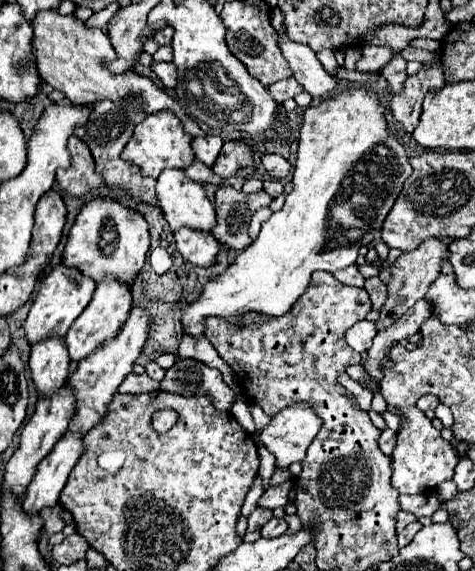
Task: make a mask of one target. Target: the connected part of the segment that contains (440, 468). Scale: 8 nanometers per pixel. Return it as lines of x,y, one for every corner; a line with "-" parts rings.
417,407
415,409
403,409
399,411
401,417
407,417
407,423
401,425
397,431
397,445
391,455
393,459
393,475
391,475
391,485
399,493
427,493
441,485
443,481
453,479
453,469
459,463
453,447
449,441
441,437
441,433
431,425
431,419
421,413

